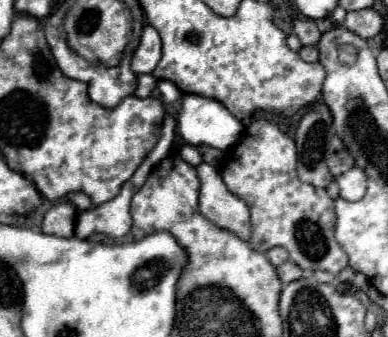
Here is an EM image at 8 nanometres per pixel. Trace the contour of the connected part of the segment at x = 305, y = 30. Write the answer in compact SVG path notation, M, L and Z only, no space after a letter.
M294 20L294 32L302 46L316 46L320 40L320 30L312 20Z

